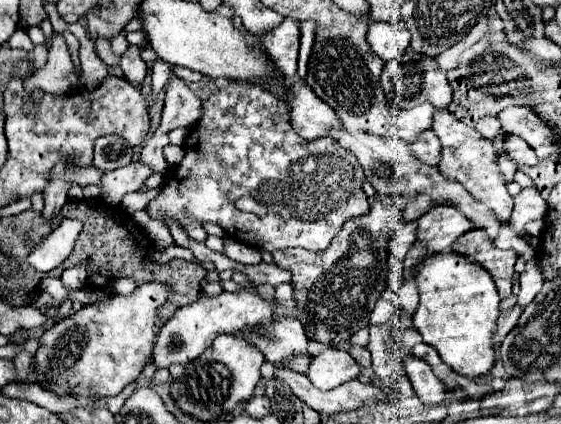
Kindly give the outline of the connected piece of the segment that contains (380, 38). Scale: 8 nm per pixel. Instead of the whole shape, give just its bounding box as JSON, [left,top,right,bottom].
[368,21,410,59]

